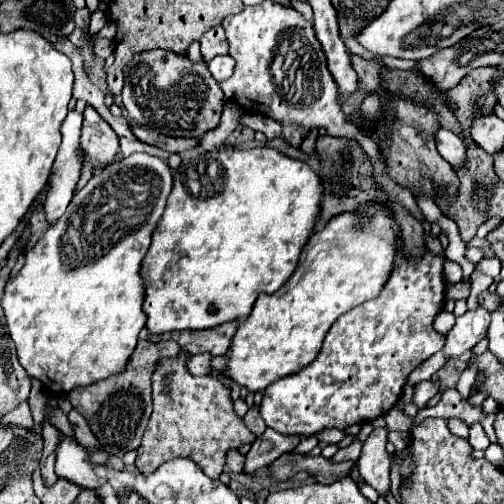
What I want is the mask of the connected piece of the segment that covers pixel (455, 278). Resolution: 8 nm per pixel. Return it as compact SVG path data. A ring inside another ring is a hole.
M445 259L443 273L448 283L456 284L462 280L462 269L453 261Z

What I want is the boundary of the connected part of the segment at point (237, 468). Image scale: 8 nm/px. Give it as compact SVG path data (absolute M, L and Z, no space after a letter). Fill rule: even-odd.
M231 450L227 454L227 468L237 474L237 472L243 472L243 466L245 466L245 456L239 454L237 450Z

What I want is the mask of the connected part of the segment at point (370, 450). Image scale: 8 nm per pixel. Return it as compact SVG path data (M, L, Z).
M375 428L361 448L361 456L357 460L357 468L365 484L373 486L383 498L389 494L389 468L391 456L385 452L387 444L387 428Z

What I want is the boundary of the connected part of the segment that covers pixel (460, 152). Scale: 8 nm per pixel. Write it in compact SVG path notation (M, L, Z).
M439 128L435 134L435 144L437 144L437 152L451 164L451 166L461 166L465 162L465 144L461 142L461 138L447 130L447 128Z

